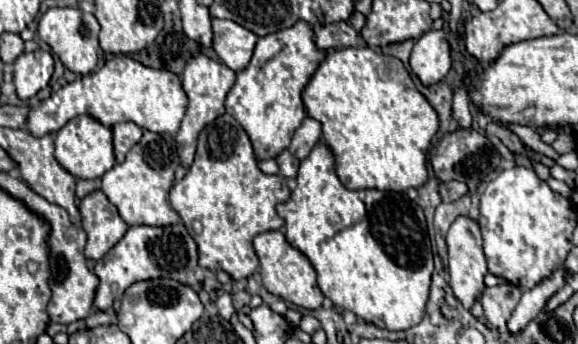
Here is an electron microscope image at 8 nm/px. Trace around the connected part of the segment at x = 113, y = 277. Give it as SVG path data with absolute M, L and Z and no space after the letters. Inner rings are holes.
M174 224L166 228L130 226L124 238L96 262L94 274L100 278L100 284L94 296L94 310L102 310L102 312L112 310L116 296L122 294L130 284L140 282L140 280L172 278L188 286L202 284L206 292L218 290L222 286L210 270L198 266L196 244L182 224Z

